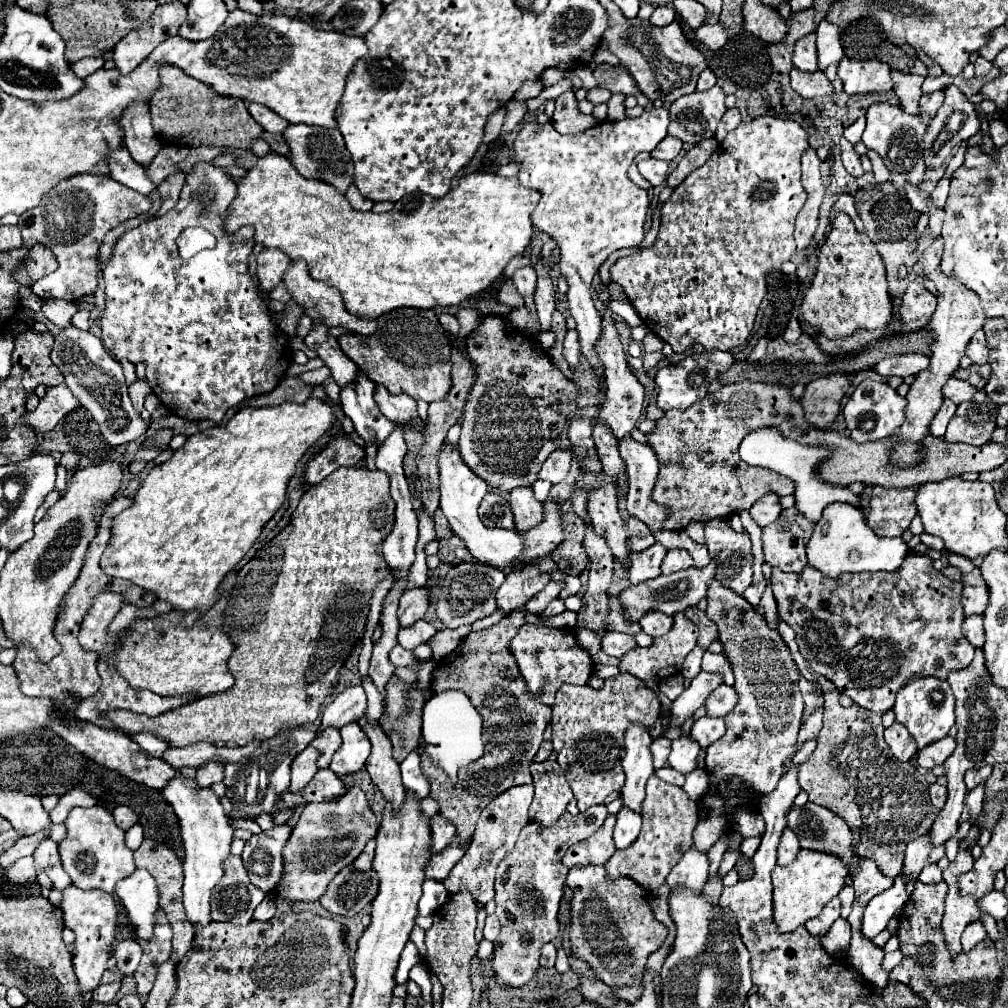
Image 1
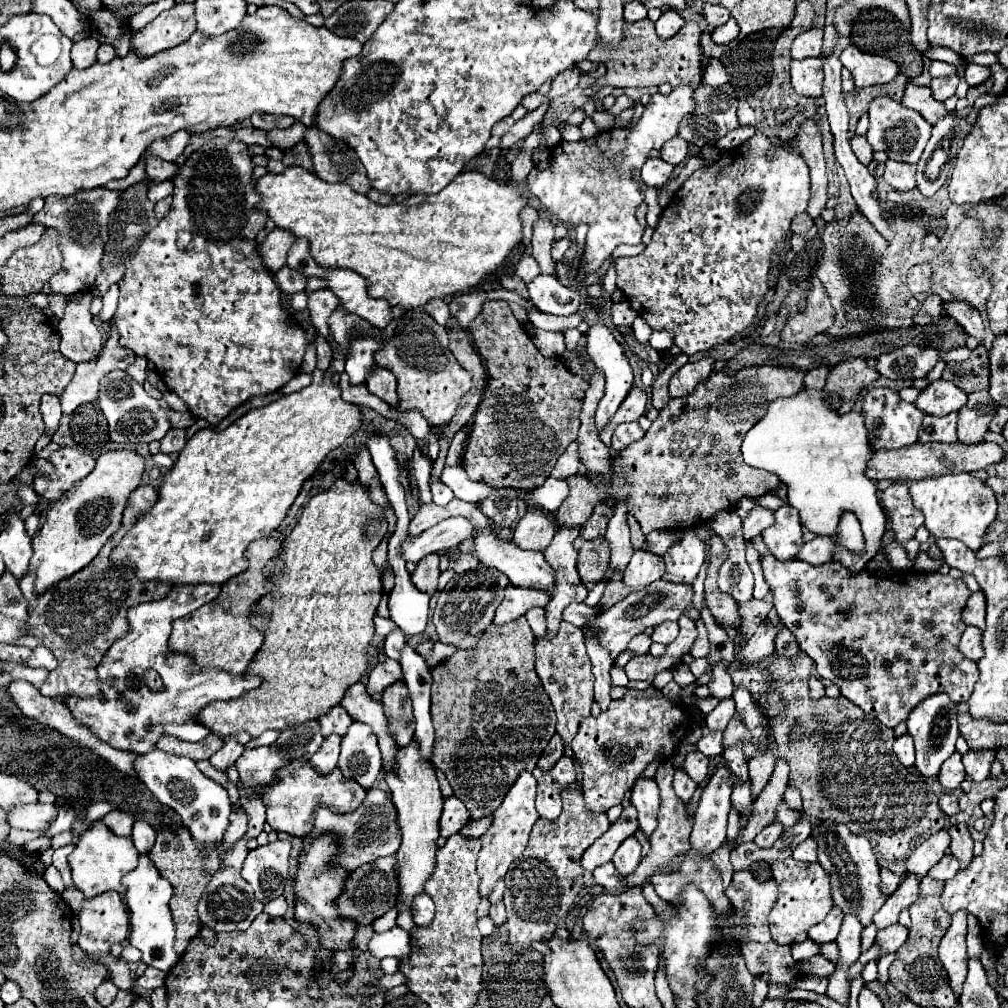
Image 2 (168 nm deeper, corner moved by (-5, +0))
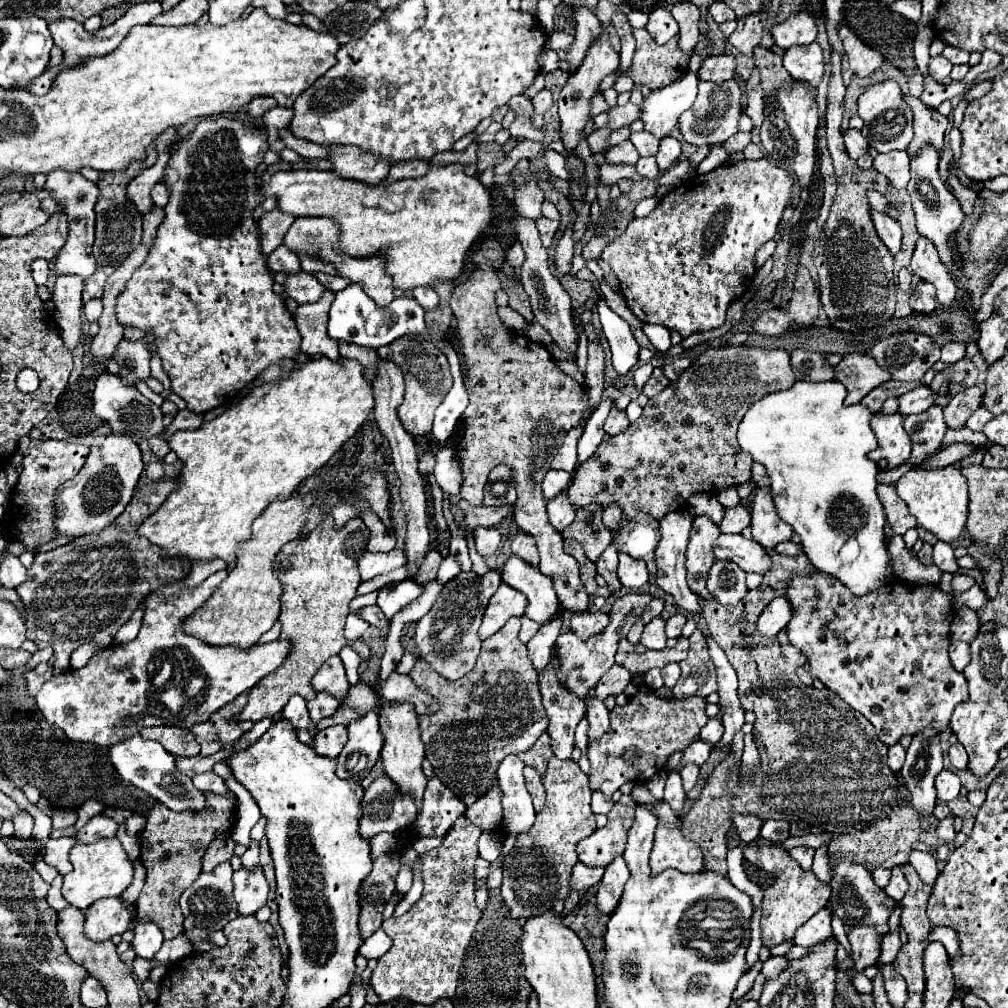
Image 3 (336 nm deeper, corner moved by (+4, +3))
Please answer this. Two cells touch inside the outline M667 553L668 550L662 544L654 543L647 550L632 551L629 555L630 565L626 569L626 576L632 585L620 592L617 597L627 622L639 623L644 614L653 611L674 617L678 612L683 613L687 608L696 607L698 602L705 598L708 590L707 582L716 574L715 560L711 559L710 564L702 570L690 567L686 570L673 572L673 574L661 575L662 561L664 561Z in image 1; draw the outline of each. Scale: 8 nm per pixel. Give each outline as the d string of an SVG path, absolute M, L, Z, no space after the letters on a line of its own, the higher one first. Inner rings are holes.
M654 543L652 547L641 552L631 552L630 565L626 569L627 579L632 585L647 582L661 575L661 565L668 550L662 544Z
M711 559L710 564L702 570L690 567L679 570L673 574L660 575L658 578L647 580L641 584L631 585L617 597L623 611L624 619L630 623L639 623L640 618L646 613L653 611L662 612L667 616L673 616L678 612L684 612L687 608L696 607L698 602L705 598L708 590L707 582L715 577L716 562Z

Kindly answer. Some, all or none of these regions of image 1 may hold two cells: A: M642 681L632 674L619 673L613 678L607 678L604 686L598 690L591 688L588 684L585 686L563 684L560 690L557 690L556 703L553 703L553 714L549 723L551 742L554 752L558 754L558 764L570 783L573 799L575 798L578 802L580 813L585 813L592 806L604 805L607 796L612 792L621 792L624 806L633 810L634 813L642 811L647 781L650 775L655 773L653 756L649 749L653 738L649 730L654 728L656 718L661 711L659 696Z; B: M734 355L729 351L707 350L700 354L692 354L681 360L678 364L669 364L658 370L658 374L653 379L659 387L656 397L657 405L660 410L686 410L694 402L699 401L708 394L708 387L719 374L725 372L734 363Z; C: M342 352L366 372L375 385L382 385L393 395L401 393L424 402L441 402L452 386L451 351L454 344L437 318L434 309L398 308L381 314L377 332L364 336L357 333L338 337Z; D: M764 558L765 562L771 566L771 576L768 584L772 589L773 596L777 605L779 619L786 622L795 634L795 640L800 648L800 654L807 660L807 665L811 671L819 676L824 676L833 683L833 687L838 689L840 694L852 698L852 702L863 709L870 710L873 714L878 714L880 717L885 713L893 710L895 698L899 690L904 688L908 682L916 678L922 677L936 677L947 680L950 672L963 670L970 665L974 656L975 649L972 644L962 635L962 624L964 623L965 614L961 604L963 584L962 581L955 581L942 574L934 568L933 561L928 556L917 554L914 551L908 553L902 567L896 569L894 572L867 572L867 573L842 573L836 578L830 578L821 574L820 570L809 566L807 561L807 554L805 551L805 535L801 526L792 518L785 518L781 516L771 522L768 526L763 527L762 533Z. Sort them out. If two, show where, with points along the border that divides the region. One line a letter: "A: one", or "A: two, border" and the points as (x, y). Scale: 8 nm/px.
A: two, border (648, 731), (638, 722), (633, 722), (625, 731), (621, 791)
B: one
C: one
D: two, border (807, 565), (797, 572), (786, 572), (778, 568), (772, 568)

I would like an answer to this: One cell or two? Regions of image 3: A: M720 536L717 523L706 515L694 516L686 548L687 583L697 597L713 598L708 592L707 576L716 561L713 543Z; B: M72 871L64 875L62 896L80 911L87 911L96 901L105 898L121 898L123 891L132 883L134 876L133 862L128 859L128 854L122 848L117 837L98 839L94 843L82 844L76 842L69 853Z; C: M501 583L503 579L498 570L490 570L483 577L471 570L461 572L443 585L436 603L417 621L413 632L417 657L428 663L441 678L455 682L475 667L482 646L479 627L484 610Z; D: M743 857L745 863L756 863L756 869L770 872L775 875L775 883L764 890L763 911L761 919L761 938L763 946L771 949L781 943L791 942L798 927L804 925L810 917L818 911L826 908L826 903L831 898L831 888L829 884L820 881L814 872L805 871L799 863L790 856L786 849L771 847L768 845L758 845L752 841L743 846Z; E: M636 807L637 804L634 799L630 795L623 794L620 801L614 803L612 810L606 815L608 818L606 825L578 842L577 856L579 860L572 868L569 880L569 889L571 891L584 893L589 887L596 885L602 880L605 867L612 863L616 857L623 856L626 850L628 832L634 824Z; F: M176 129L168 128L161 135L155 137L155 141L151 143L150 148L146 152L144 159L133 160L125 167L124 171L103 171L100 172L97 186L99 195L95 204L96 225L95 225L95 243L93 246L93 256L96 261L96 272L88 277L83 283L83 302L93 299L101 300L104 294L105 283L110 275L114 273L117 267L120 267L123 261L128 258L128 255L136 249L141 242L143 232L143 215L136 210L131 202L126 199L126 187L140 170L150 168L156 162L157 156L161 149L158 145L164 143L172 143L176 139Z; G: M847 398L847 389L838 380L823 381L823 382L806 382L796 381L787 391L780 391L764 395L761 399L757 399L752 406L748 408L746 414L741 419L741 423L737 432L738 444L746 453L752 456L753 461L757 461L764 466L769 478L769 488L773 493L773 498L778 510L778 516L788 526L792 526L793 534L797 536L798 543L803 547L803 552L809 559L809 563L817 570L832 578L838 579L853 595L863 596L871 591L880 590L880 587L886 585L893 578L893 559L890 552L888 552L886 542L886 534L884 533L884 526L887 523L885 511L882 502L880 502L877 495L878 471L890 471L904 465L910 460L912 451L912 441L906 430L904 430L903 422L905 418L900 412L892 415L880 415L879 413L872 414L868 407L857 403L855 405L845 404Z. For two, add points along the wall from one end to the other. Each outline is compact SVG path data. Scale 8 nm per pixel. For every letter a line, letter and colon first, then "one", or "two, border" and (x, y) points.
A: one
B: one
C: one
D: one
E: two, border (579, 860), (589, 865), (604, 867)
F: one
G: two, border (873, 414), (870, 426), (876, 445), (867, 456), (879, 469)

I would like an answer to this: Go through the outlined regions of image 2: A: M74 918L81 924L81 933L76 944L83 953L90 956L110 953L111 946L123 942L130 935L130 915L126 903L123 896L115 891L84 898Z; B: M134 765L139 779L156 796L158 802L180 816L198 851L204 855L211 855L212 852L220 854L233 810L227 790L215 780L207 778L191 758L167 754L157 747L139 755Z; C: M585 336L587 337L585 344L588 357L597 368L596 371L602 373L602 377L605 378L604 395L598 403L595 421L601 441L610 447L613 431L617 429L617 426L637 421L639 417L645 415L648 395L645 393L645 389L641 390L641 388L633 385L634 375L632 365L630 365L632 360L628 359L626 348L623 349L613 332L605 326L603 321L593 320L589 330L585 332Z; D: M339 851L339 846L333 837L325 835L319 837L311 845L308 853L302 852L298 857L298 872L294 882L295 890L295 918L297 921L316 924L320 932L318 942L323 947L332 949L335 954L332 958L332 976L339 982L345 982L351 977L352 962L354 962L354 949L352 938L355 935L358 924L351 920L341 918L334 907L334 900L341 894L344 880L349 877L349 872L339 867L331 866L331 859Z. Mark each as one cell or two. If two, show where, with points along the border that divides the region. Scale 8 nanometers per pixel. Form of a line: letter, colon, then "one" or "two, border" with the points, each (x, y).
A: one
B: one
C: two, border (633, 386), (628, 390), (600, 431)
D: one

